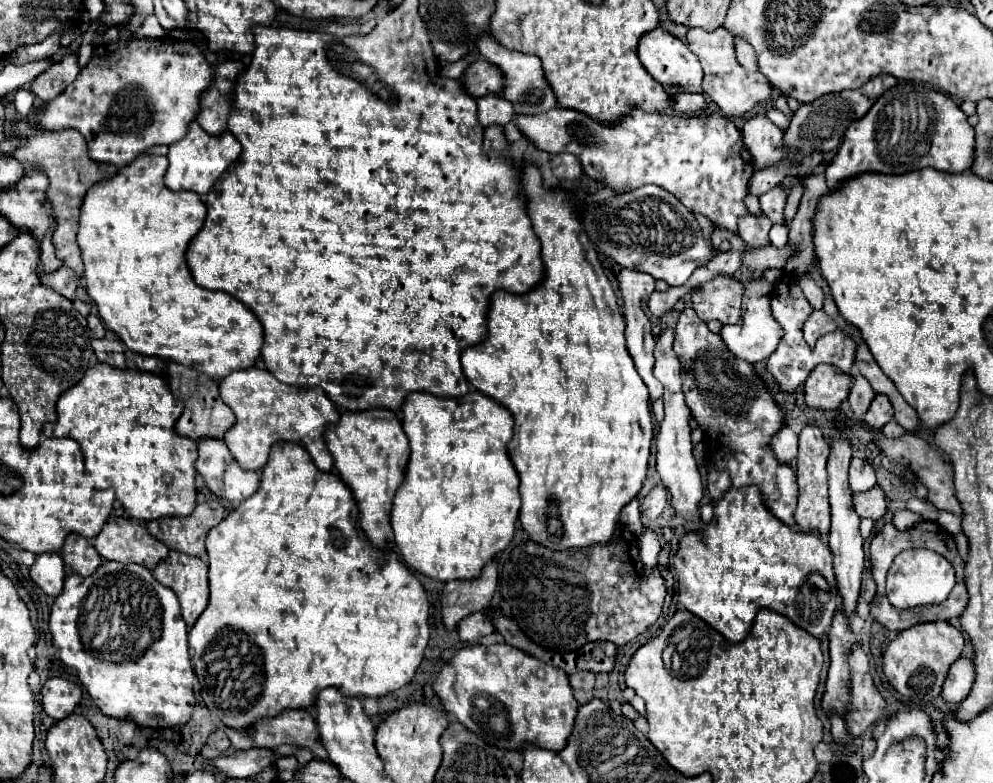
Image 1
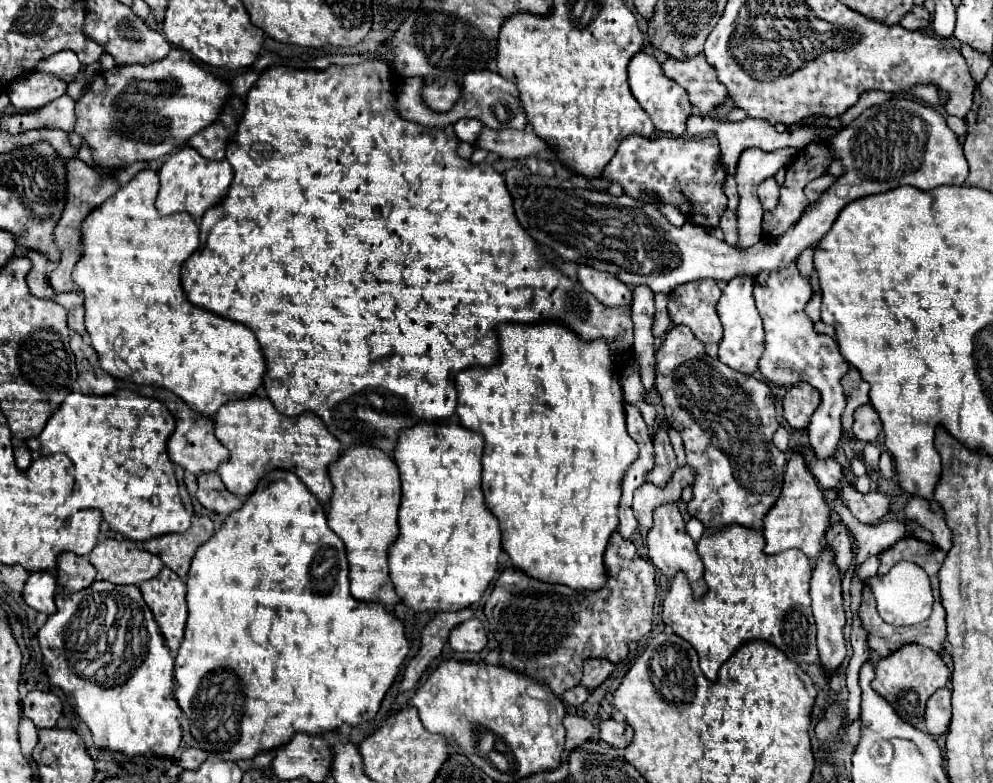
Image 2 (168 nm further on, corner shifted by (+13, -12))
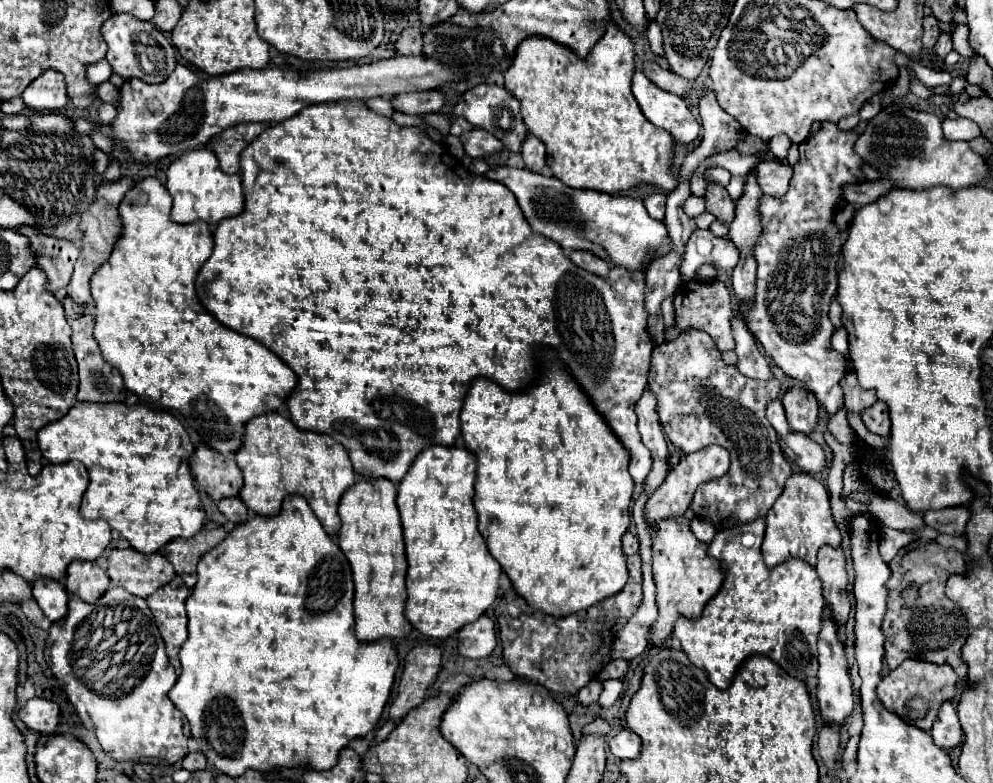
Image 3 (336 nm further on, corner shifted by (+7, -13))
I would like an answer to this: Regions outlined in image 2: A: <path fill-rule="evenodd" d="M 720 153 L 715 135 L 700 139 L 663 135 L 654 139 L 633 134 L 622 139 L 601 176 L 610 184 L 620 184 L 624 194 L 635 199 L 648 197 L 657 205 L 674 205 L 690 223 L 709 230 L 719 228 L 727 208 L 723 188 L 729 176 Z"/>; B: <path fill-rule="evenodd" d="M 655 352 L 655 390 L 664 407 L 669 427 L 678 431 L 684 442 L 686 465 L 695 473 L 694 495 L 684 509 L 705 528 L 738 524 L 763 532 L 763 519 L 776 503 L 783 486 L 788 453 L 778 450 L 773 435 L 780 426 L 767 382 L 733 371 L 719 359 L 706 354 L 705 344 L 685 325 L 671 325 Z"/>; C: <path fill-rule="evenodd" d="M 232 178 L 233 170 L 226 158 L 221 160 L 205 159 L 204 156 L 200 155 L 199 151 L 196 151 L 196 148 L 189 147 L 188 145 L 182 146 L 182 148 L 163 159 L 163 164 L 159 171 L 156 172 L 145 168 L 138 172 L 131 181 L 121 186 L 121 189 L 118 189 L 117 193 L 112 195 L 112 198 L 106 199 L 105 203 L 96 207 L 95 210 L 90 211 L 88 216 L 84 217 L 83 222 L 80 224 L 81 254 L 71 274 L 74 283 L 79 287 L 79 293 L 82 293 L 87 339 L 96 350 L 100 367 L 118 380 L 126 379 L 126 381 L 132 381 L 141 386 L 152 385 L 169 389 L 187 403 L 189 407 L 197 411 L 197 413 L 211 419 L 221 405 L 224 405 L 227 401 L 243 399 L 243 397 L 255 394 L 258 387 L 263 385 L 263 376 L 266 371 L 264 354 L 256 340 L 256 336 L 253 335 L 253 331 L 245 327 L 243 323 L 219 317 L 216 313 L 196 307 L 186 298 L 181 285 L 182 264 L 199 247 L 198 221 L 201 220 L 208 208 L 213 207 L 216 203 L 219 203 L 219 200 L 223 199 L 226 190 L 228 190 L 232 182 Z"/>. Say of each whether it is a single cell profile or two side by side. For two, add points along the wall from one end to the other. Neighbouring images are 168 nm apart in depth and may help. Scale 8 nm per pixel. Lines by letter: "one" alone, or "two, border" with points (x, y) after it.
A: one
B: one
C: two, border (157, 172), (158, 189), (154, 199), (155, 209), (163, 215), (185, 211), (197, 221)

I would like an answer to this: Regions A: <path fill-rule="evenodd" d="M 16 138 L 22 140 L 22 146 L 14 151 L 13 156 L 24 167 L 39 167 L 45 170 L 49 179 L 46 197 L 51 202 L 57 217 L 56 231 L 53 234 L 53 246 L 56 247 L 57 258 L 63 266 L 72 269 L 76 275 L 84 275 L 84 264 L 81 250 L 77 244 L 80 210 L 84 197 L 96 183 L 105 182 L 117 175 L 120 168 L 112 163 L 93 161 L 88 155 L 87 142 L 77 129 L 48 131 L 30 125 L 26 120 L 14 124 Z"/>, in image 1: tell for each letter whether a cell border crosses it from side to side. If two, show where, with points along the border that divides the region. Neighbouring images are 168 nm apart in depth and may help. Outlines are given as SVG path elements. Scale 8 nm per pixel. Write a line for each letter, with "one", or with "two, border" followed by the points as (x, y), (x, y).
A: one

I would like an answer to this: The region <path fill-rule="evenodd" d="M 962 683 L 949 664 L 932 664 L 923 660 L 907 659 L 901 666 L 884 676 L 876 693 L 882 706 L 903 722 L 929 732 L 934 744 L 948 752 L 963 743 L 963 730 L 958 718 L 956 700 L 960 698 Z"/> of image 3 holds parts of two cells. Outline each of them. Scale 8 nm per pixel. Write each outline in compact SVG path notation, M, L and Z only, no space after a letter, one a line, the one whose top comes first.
M907 659L880 680L876 693L886 710L894 712L906 724L929 732L942 704L947 701L956 702L960 698L961 687L960 677L949 664L938 665L923 660Z
M947 701L942 704L929 734L934 744L947 752L963 743L963 730L958 718L956 702Z

